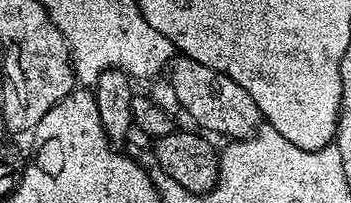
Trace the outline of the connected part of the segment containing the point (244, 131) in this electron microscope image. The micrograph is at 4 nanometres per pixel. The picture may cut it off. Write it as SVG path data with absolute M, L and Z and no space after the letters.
M178 56L169 63L168 77L176 90L177 99L184 111L195 122L195 127L214 134L227 134L230 140L249 138L260 125L260 115L256 108L256 100L236 80L232 80L224 72L216 72L216 68L208 68L208 64L200 64L200 60L192 60Z

